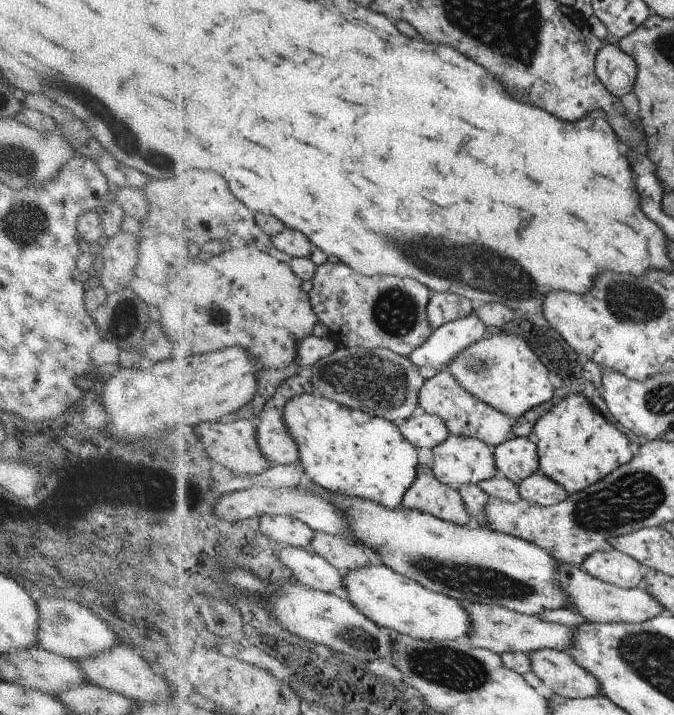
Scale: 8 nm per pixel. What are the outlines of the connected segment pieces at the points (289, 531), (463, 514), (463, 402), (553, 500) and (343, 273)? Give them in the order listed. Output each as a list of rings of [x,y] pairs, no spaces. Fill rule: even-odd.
[[[263,515],[264,534],[275,542],[275,546],[296,546],[306,548],[311,546],[316,538],[315,531],[303,520],[288,515]]]
[[[420,464],[418,480],[408,490],[403,504],[458,525],[468,525],[471,520],[462,494],[440,481],[427,464]]]
[[[447,368],[440,370],[424,384],[419,404],[420,411],[443,417],[448,432],[452,435],[475,437],[493,447],[506,443],[506,440],[510,438],[508,436],[512,432],[510,418],[503,412],[492,408],[492,405],[480,400],[479,397],[472,396],[472,393],[468,392]]]
[[[542,472],[532,473],[518,485],[522,499],[540,506],[554,506],[568,498],[567,489]]]
[[[328,262],[317,269],[313,279],[314,288],[311,290],[311,302],[319,320],[331,331],[332,337],[346,347],[361,348],[391,348],[394,352],[410,357],[418,348],[423,347],[431,338],[434,329],[427,320],[427,305],[430,290],[414,280],[414,278],[396,278],[396,276],[364,276],[358,274],[348,264],[332,264]]]

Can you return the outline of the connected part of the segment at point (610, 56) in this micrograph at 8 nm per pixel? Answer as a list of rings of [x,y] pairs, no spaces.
[[[614,40],[605,44],[596,60],[596,73],[603,85],[618,98],[632,92],[637,76],[634,60]]]

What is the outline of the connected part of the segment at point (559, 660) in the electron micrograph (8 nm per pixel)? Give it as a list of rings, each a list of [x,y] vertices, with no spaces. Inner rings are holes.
[[[542,648],[528,652],[528,658],[532,662],[532,672],[558,696],[580,699],[600,695],[600,681],[587,669],[576,664],[566,651]]]

